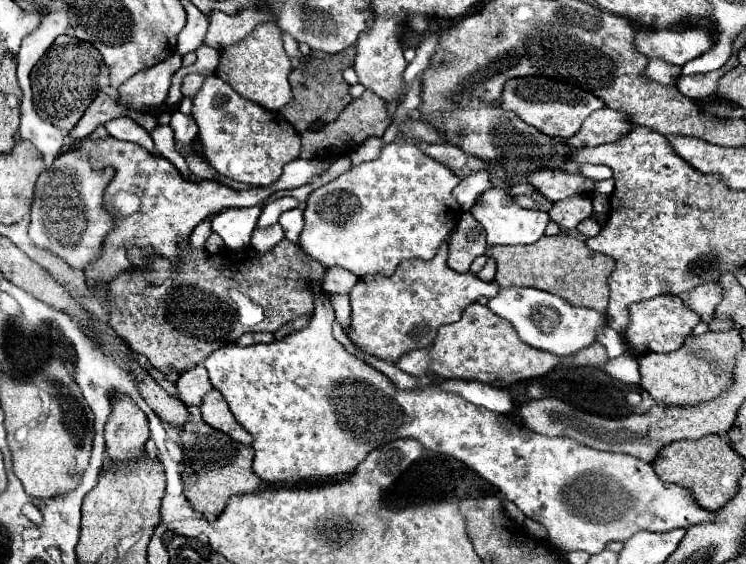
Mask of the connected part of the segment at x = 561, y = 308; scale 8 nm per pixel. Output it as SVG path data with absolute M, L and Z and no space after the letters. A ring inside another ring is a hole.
M531 287L501 289L497 297L489 299L487 307L495 315L507 319L525 343L561 357L571 355L583 347L589 347L595 341L597 329L607 323L607 317L591 307L571 305L567 299L561 299L555 293L545 293L541 289L531 289Z

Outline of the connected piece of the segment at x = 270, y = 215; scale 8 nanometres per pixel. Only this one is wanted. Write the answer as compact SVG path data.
M281 197L281 199L273 199L273 201L265 203L265 205L263 205L263 211L261 211L261 215L259 215L257 227L263 229L263 227L269 227L269 225L277 223L277 219L279 219L279 215L281 215L283 211L293 209L293 207L297 207L297 205L299 205L299 201L297 201L295 197Z

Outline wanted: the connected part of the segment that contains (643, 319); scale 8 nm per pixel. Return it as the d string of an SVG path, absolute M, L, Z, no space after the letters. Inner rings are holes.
M671 293L653 297L647 301L639 301L629 307L629 313L631 313L631 321L629 321L629 327L623 333L623 337L635 355L651 353L651 351L653 353L675 351L691 335L693 327L697 323L701 323L699 315L695 315L695 311L691 311L681 297L671 295Z

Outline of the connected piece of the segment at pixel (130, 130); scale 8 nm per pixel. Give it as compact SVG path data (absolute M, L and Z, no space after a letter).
M119 117L115 121L109 121L109 123L105 123L105 127L107 127L109 135L115 137L115 139L137 143L151 153L154 150L154 142L150 134L129 117Z

